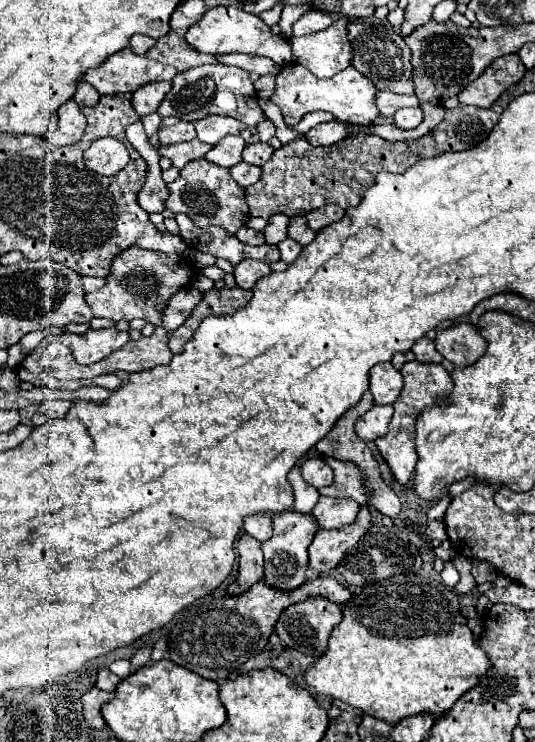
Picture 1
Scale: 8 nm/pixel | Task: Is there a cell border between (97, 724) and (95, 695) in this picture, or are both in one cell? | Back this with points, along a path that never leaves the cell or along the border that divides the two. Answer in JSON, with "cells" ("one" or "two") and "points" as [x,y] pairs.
{"cells":"one","points":[[89,711]]}

